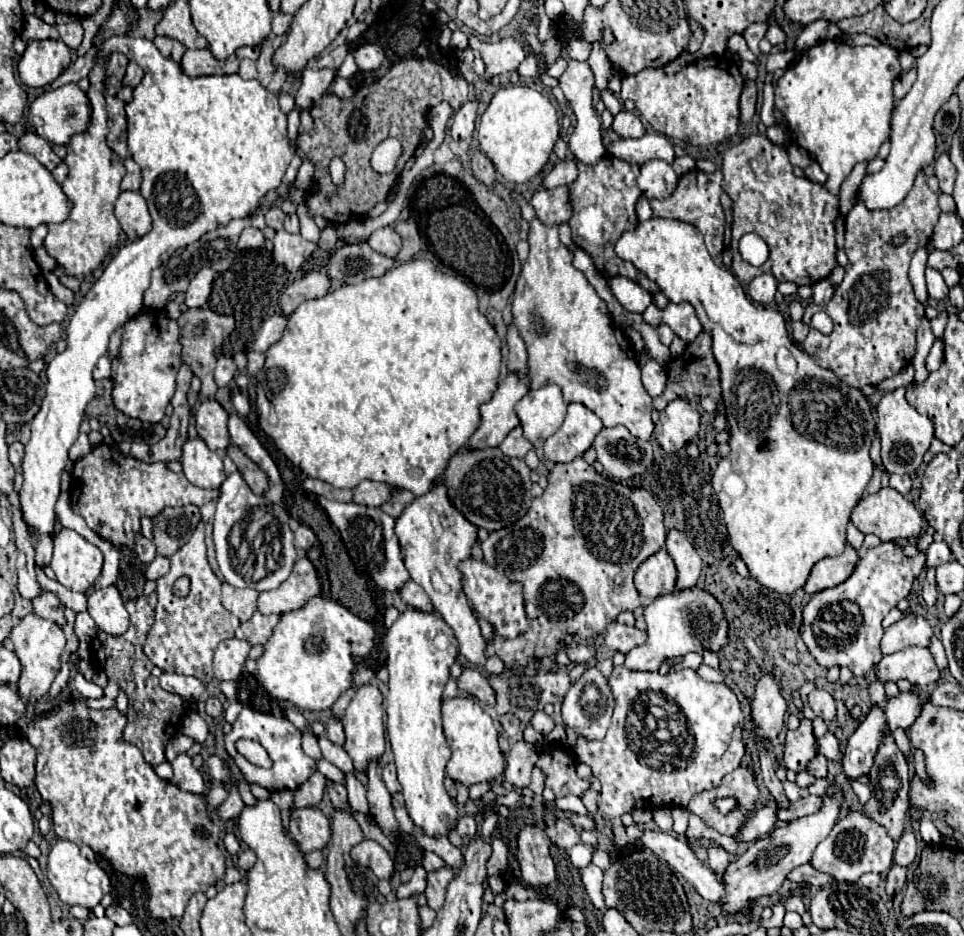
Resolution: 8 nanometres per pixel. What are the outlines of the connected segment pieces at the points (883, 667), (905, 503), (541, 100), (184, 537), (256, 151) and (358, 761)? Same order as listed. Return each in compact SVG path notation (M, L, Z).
M911 646L901 652L883 656L883 660L877 664L877 678L881 682L897 682L899 678L907 678L913 686L925 688L939 680L939 668L929 648Z
M881 488L879 492L859 500L859 504L855 506L855 510L851 514L851 522L863 534L873 534L885 542L885 540L899 540L899 538L909 538L909 536L919 534L921 524L923 524L923 516L915 508L915 504L909 502L905 496L901 496L897 490Z
M529 86L501 88L489 102L481 116L477 138L481 152L485 152L495 164L497 172L515 184L523 184L541 172L553 144L560 137L560 122L549 98Z
M165 508L153 518L153 544L159 556L173 556L193 534L199 522L199 508Z
M111 36L101 46L101 54L123 52L129 60L137 62L145 70L145 78L133 92L133 102L125 106L127 112L127 144L131 158L141 166L143 182L141 194L147 200L153 226L135 242L121 248L101 278L93 284L93 288L85 294L85 298L77 304L69 324L67 324L67 348L57 354L45 368L45 398L43 406L31 420L31 440L25 446L23 458L23 488L19 492L21 510L25 522L43 534L53 532L55 524L55 500L61 494L59 480L67 464L67 452L71 444L77 440L81 420L85 416L87 404L95 398L95 380L93 368L97 360L107 352L109 336L127 320L131 320L143 308L143 292L149 288L149 274L153 268L161 266L169 260L169 256L177 248L185 248L197 242L203 234L229 224L233 218L247 218L253 210L257 210L261 198L277 190L281 186L281 178L295 154L287 138L287 116L281 112L277 94L267 92L257 80L243 80L239 74L231 76L201 76L189 78L181 72L181 66L155 48L151 40L135 38L135 36Z
M373 684L359 686L349 708L345 710L343 716L343 728L345 728L345 750L351 756L353 764L357 770L365 770L369 760L375 760L383 754L385 750L385 724L383 724L383 706L381 706L381 692Z

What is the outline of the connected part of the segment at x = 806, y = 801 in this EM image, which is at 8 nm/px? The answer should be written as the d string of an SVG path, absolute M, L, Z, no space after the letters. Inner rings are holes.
M807 796L807 798L801 798L801 800L789 804L789 808L781 808L777 818L781 822L791 822L791 820L809 816L809 814L817 812L819 808L821 808L821 796Z

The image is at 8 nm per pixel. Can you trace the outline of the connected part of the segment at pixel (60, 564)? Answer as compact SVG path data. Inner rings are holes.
M63 528L53 538L53 542L55 550L51 568L57 580L73 592L87 592L101 576L103 568L101 550L89 544L85 538L81 538L75 530L67 528Z

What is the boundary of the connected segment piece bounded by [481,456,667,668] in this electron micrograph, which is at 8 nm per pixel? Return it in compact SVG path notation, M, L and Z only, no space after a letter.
M581 456L567 464L555 464L547 480L549 486L545 488L543 496L533 498L529 512L519 522L491 532L481 544L485 560L491 566L503 570L507 578L519 580L523 584L525 608L533 620L523 636L515 640L503 640L495 636L495 640L487 644L485 654L497 654L507 668L525 666L533 658L555 654L559 642L567 634L579 638L597 636L621 612L639 608L641 600L633 584L633 574L643 560L665 546L667 530L663 524L663 510L651 492L643 488L629 488L601 476Z

